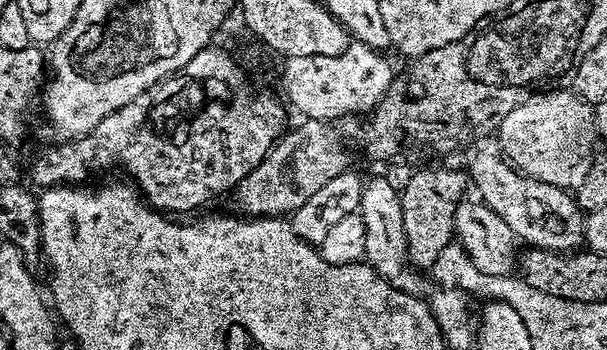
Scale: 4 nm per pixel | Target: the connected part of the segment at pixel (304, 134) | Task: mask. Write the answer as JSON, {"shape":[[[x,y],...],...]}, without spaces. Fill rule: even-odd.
{"shape":[[[304,121],[297,129],[291,129],[289,128],[287,133],[272,146],[272,150],[265,155],[262,163],[258,163],[258,167],[254,167],[254,171],[250,171],[250,175],[246,175],[246,179],[242,179],[236,184],[234,198],[236,197],[236,205],[241,209],[237,210],[241,214],[262,217],[291,215],[295,213],[298,207],[302,207],[305,200],[304,191],[301,191],[302,181],[312,181],[313,188],[316,189],[326,187],[330,183],[330,179],[349,172],[348,149],[341,145],[339,137],[326,122]]]}

